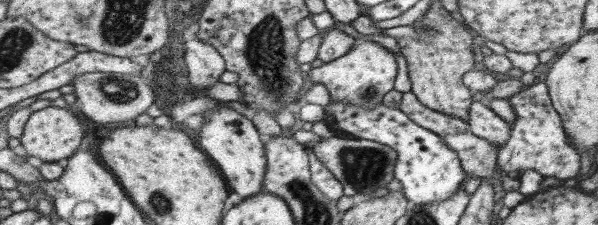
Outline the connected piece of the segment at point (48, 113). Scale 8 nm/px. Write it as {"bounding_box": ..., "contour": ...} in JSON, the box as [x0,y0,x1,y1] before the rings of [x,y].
{"bounding_box":[19,106,84,162],"contour":[[[47,106],[32,112],[23,125],[19,141],[28,156],[42,160],[42,162],[57,162],[72,156],[82,143],[84,127],[78,118],[66,107]]]}

